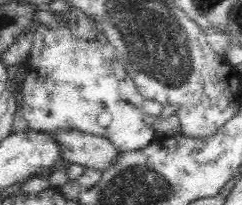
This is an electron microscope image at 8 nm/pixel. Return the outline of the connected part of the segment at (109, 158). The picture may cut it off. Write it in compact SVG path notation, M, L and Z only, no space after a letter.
M57 130L48 133L56 139L65 162L106 172L120 155L115 145L106 138L81 133L78 130Z

